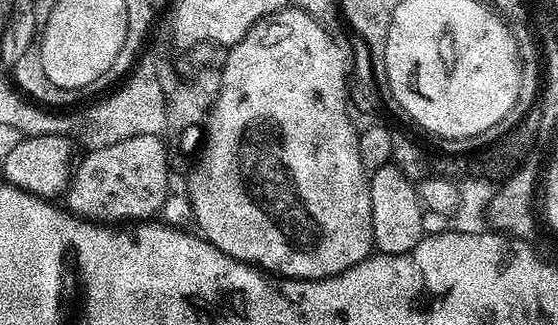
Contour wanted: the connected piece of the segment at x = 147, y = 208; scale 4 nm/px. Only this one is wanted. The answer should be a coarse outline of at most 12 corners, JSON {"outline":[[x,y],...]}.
{"outline":[[160,134],[86,150],[64,206],[102,225],[152,220],[169,196]]}

